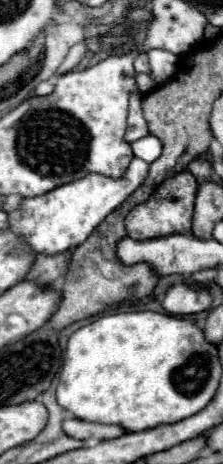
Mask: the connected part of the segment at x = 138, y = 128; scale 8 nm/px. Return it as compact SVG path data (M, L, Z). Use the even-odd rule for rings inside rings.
M134 92L130 96L130 112L128 112L128 132L126 132L128 142L136 142L136 140L148 136L148 126L142 116L140 102L142 102L142 96L138 92Z

